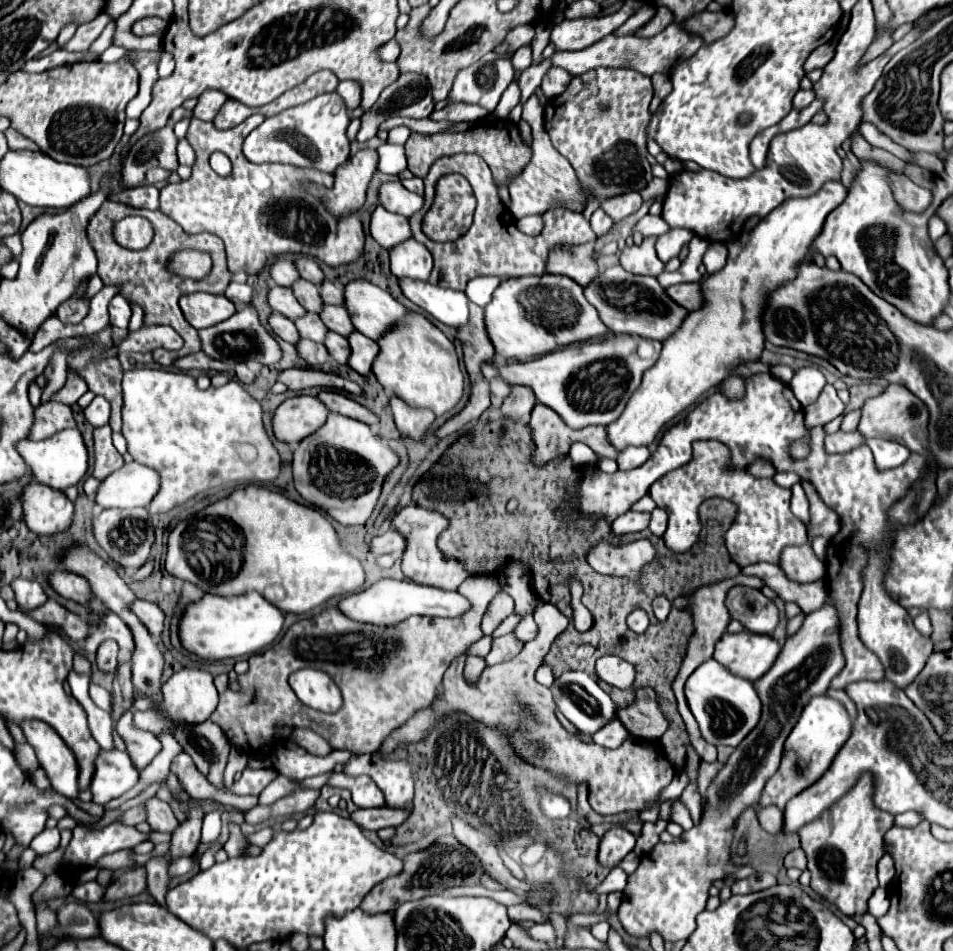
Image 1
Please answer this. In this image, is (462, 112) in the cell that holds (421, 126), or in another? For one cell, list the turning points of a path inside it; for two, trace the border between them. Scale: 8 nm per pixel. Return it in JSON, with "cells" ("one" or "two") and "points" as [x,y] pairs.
{"cells":"two","points":[[430,117],[432,120],[447,120],[455,122],[456,124]]}

